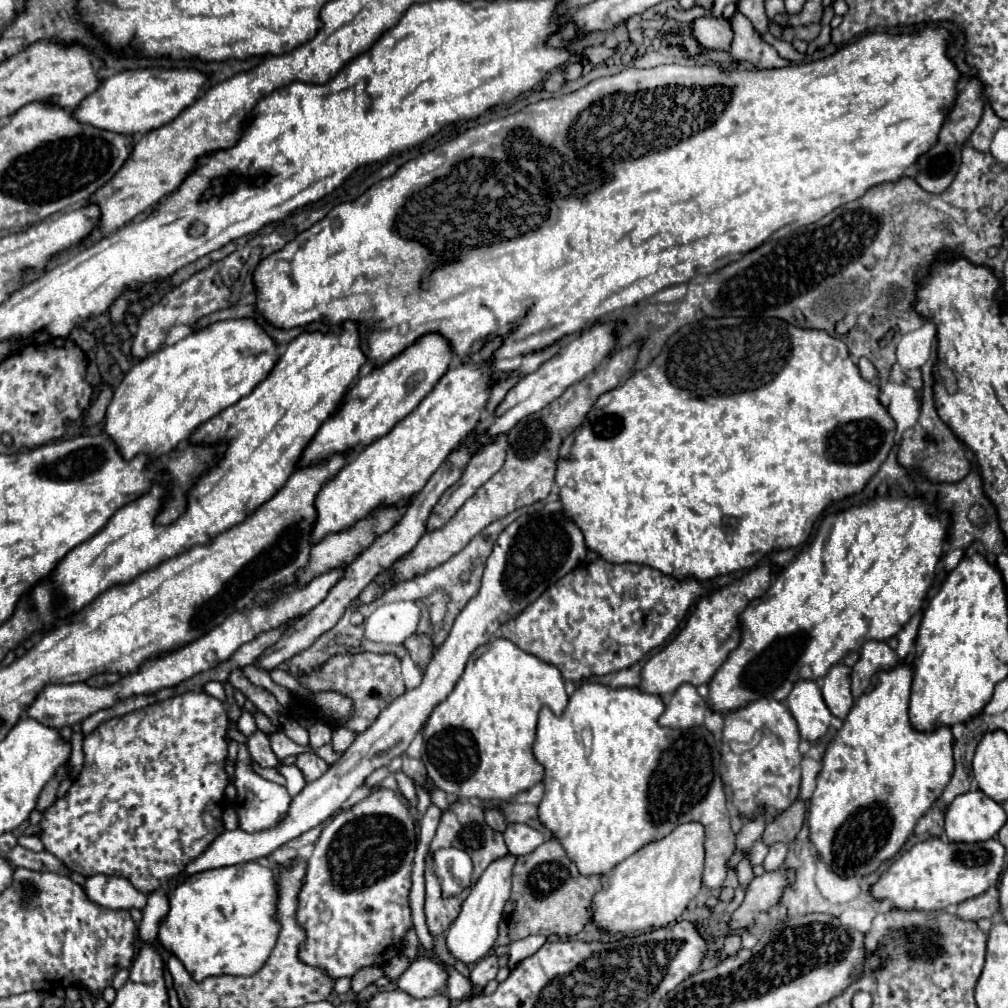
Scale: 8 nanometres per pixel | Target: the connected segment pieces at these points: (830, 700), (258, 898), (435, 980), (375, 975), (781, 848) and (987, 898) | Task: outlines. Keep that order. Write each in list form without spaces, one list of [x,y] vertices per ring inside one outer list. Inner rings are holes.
[[[836,664],[828,670],[828,674],[822,678],[822,698],[828,706],[828,710],[844,720],[854,704],[854,698],[850,694],[850,672],[846,664]]]
[[[244,862],[204,870],[170,892],[170,912],[160,926],[158,940],[182,960],[196,982],[222,974],[250,976],[266,964],[276,944],[280,932],[276,902],[278,876],[270,866]]]
[[[432,958],[414,960],[398,978],[398,990],[412,998],[428,998],[446,990],[446,970]]]
[[[372,966],[372,968],[362,968],[354,978],[352,978],[352,988],[358,992],[358,986],[370,986],[374,984],[380,976],[384,976],[380,966]]]
[[[772,844],[770,846],[770,854],[766,856],[766,860],[764,860],[764,870],[766,872],[774,872],[774,870],[778,870],[780,866],[782,866],[782,862],[784,862],[784,858],[786,858],[786,852],[788,852],[788,848],[784,846],[784,844]]]
[[[995,885],[990,887],[986,893],[958,904],[954,914],[958,918],[962,918],[962,920],[972,920],[972,922],[978,922],[980,918],[992,918],[992,916],[996,916],[1000,912],[998,898],[999,890]]]

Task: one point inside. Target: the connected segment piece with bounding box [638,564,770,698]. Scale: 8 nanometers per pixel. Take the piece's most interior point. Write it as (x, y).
(711, 633)

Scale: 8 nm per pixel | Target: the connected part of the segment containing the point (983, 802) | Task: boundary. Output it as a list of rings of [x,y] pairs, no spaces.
[[[980,790],[958,796],[946,810],[946,836],[950,842],[986,842],[1006,822],[1006,812]]]

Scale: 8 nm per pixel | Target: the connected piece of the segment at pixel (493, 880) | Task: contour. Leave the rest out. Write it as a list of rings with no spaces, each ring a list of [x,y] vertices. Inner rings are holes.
[[[508,854],[504,860],[496,860],[496,864],[490,864],[486,868],[484,876],[472,886],[472,892],[464,900],[460,916],[446,932],[446,946],[456,960],[460,960],[464,964],[474,964],[474,962],[482,960],[486,954],[490,954],[490,950],[494,948],[502,908],[508,902],[508,892],[512,888],[512,876],[510,876],[512,860],[516,860],[516,858],[512,854]]]

